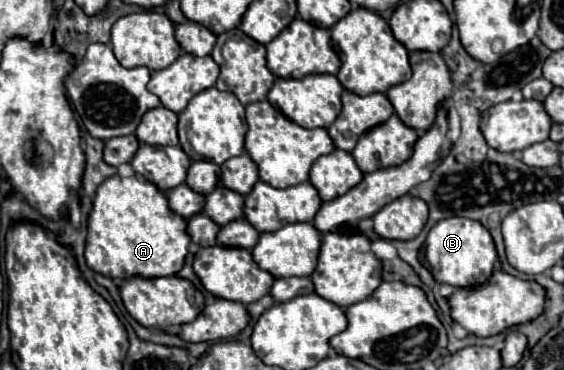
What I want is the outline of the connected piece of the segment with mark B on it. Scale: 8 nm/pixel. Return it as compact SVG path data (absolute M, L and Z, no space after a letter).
M453 216L439 220L431 228L421 256L427 260L427 266L431 268L431 274L435 276L437 282L469 288L469 286L481 286L483 282L489 280L493 264L497 260L497 250L491 232L481 222Z

